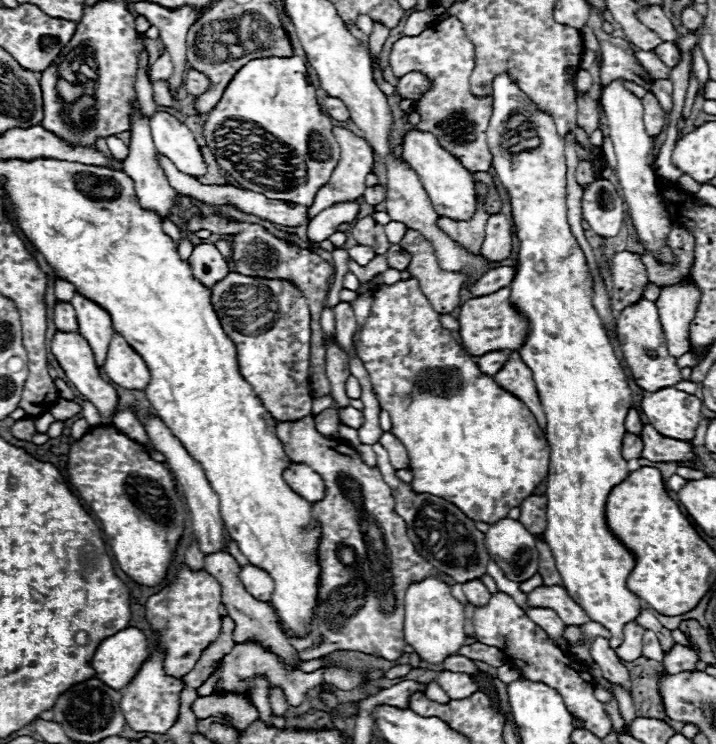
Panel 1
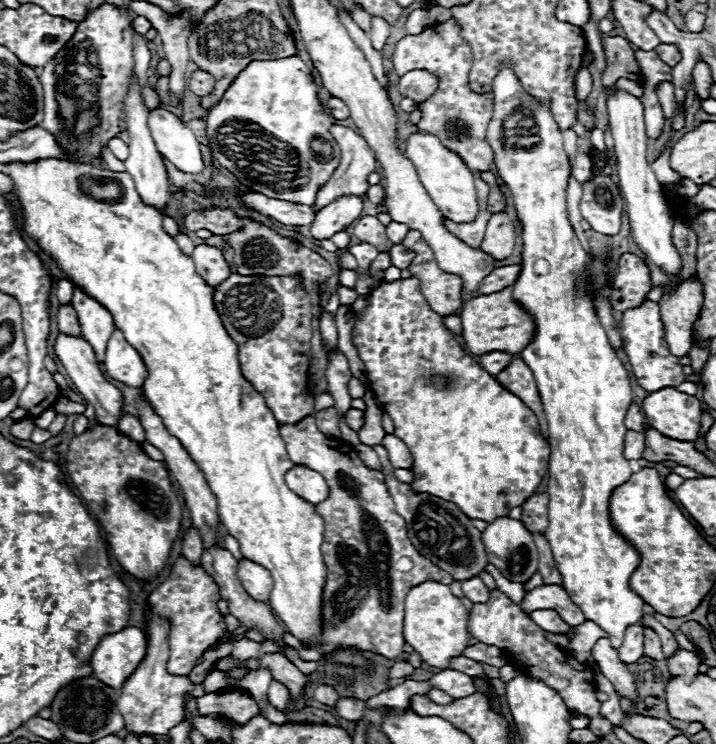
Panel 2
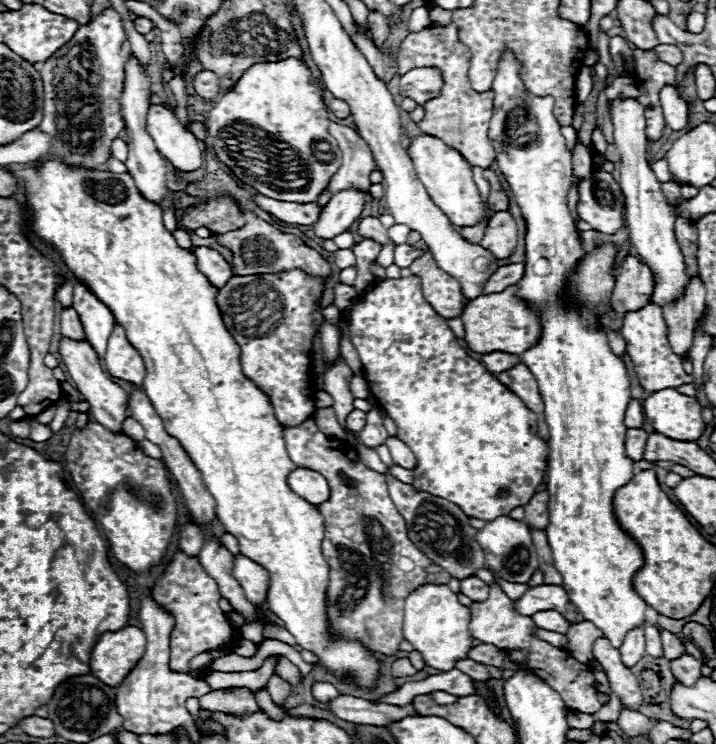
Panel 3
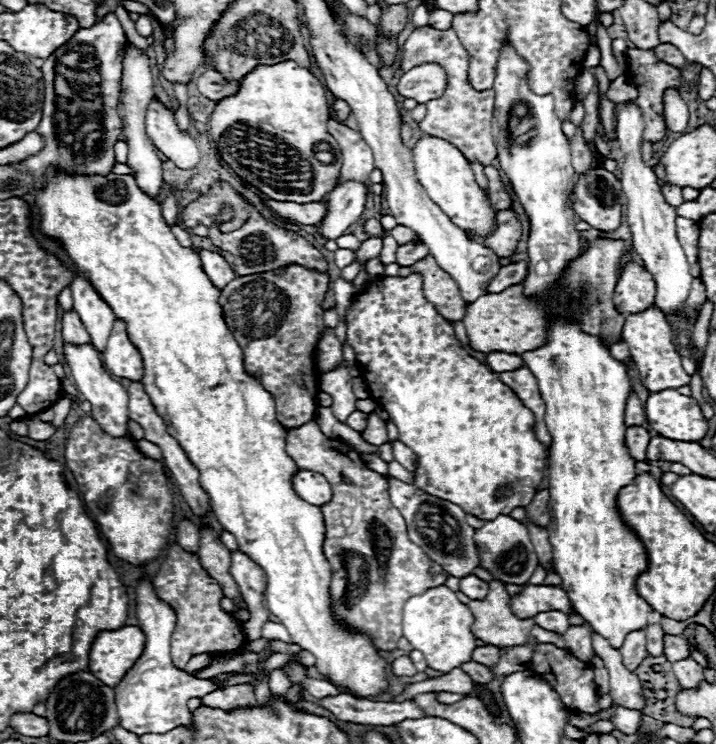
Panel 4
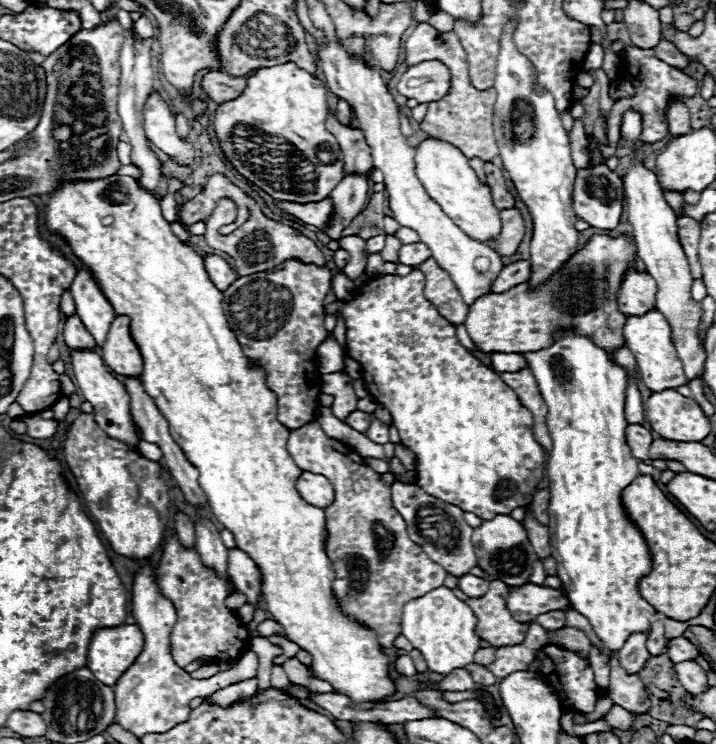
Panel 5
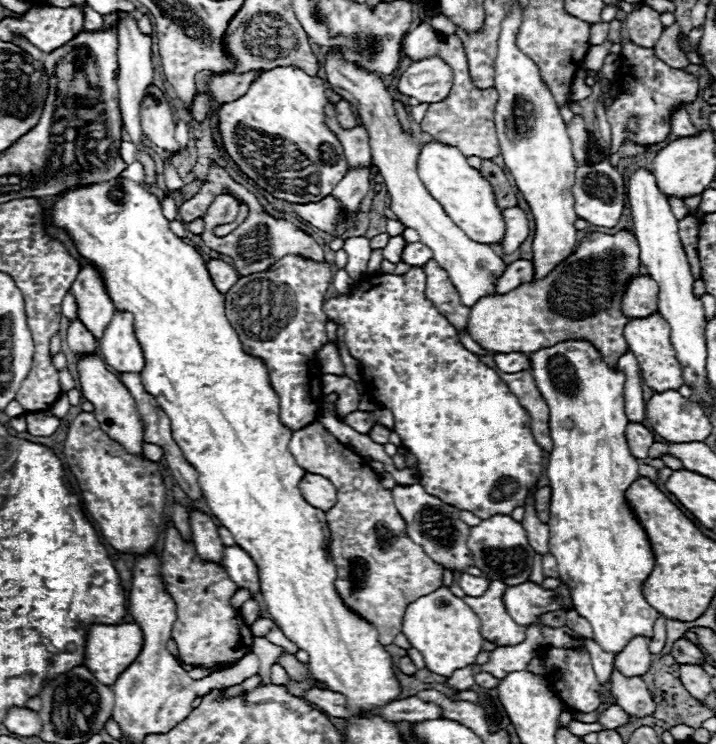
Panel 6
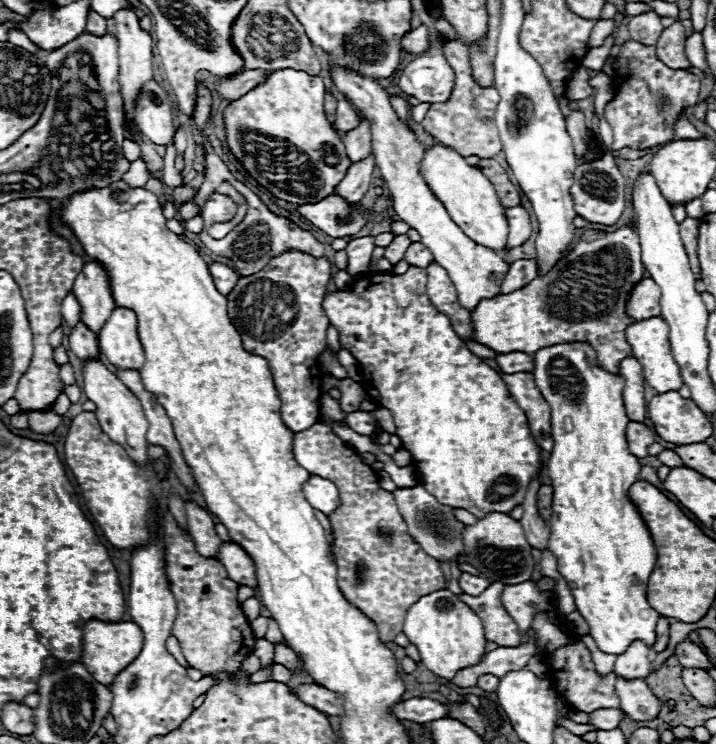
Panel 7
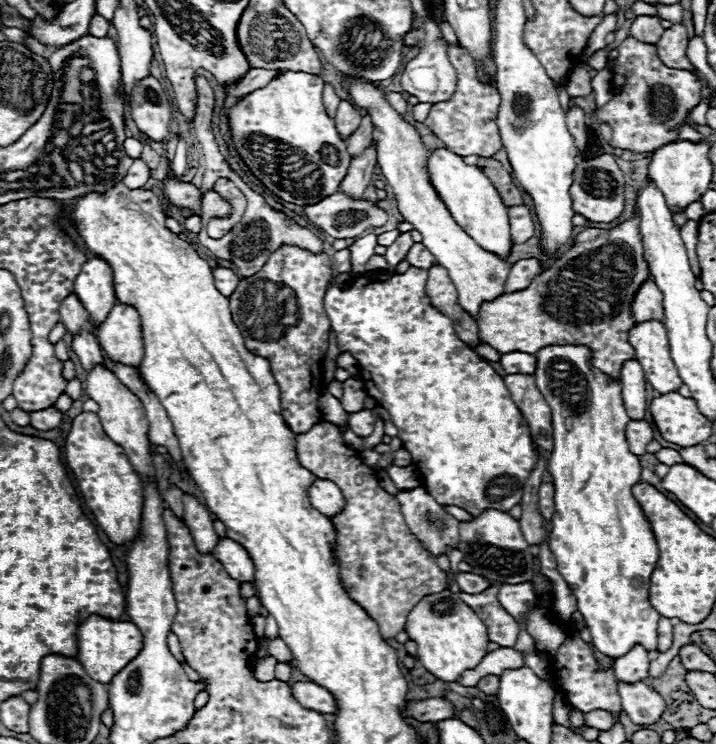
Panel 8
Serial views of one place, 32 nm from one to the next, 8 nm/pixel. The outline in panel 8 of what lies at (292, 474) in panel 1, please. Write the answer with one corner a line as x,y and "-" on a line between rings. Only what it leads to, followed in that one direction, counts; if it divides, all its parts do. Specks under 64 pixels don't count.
316,478
312,482
312,486
308,486
308,498
310,498
310,504
328,518
338,514
344,506
344,498
342,498
340,488
336,484
332,484
330,480

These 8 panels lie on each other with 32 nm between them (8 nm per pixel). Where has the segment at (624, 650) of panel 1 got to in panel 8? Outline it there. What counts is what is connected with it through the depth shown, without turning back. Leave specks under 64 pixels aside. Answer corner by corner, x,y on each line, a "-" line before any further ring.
634,644
624,656
618,656
614,662
614,674
622,682
638,682
648,678
650,656
648,650
640,644

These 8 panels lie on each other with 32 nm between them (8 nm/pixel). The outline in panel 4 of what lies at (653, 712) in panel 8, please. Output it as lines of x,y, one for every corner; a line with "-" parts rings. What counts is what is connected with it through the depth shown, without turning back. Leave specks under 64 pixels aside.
594,636
594,654
604,662
610,678
610,696
624,708
642,710
646,700
642,684
634,672
628,672
620,660
620,652
608,644
602,636

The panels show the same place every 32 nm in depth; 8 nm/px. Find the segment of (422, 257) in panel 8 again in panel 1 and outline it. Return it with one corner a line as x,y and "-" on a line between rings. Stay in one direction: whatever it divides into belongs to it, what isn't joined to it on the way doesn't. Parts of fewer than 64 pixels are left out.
392,244
384,256
388,260
388,268
394,268
394,270
406,270
410,264
410,254
404,252
398,244

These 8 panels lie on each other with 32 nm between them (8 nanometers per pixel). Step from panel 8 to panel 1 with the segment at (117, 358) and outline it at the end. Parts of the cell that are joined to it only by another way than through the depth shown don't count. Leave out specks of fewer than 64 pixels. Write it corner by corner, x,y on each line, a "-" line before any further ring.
118,334
110,342
104,370
112,382
128,390
144,390
150,382
150,370
146,362

